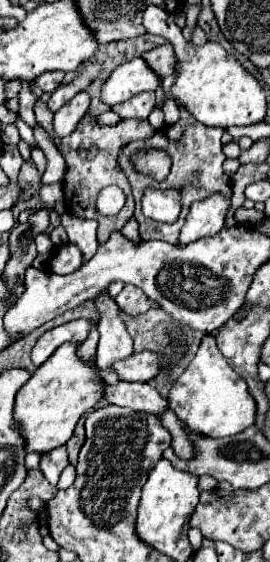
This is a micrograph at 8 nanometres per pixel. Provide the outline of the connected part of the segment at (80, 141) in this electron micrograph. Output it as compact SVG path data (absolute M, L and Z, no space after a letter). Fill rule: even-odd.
M85 115L81 119L81 123L77 125L77 129L71 133L71 137L65 137L61 141L59 151L63 153L65 157L65 163L67 163L67 173L65 173L65 179L63 179L63 191L65 191L65 205L67 209L77 215L77 217L85 217L89 219L89 215L93 215L99 223L99 229L97 229L97 237L99 241L103 241L109 233L113 231L121 231L121 227L125 225L125 221L133 215L133 197L131 197L131 185L125 177L125 171L119 167L119 151L135 141L135 139L147 139L147 137L153 137L153 129L149 125L149 121L141 121L141 119L123 119L119 121L117 125L113 127L99 127L95 125L93 117L91 115ZM107 185L117 185L125 191L127 195L127 203L125 207L113 215L113 217L103 217L101 213L97 213L97 207L95 207L95 201L97 201L97 195L103 187Z

